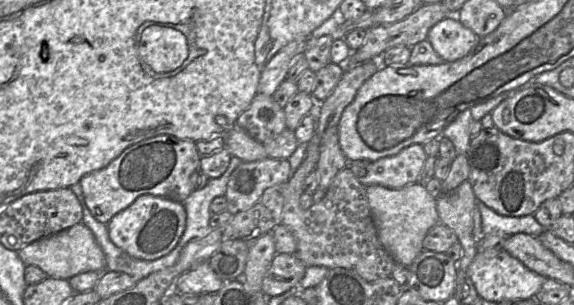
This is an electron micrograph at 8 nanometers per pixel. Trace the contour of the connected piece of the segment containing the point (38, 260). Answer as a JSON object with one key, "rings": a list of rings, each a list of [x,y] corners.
{"rings":[[[82,222],[65,230],[33,241],[17,251],[22,262],[39,267],[47,276],[69,279],[83,272],[106,271],[104,252],[93,232]]]}

